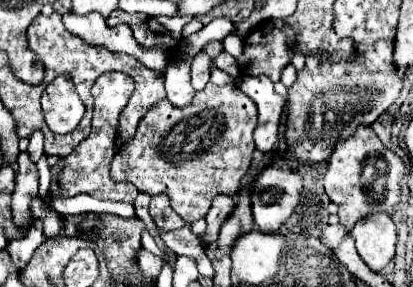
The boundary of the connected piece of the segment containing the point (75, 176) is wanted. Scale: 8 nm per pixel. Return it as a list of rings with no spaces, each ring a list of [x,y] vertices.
[[[105,73],[101,75],[93,89],[93,127],[91,135],[77,145],[77,149],[65,157],[51,169],[51,197],[75,197],[79,193],[89,193],[97,199],[111,199],[111,201],[127,201],[133,203],[137,197],[137,189],[131,183],[117,183],[109,177],[109,165],[115,155],[115,139],[117,139],[117,117],[127,105],[133,93],[133,81],[125,73]]]

